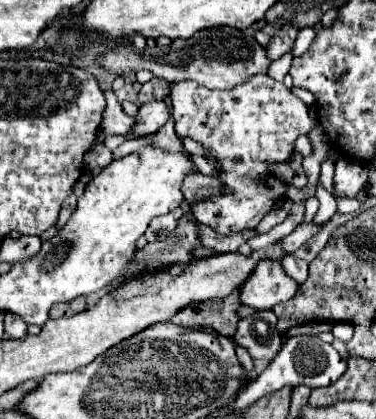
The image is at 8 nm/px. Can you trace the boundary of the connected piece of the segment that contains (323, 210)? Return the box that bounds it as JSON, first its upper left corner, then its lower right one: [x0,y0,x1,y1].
[313,184,337,224]

